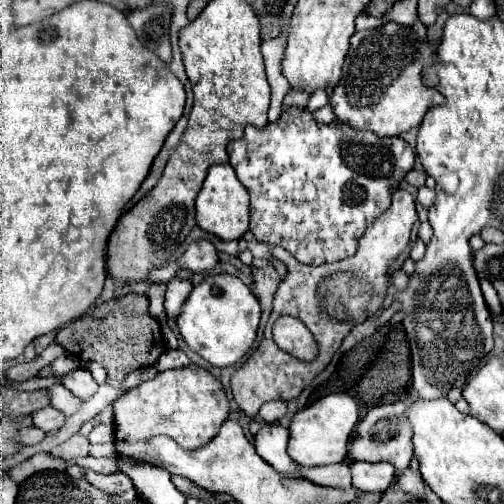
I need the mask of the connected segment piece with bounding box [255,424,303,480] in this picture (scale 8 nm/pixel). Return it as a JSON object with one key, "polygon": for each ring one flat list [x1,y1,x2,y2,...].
{"polygon":[[263,424,261,432,255,436,257,454,279,474,285,474,291,480,299,480,303,478,301,466,287,454,287,442,289,432,279,424]]}

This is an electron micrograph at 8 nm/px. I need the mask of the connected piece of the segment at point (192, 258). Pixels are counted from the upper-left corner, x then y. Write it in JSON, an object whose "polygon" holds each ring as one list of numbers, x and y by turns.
{"polygon":[[195,240,187,246,183,256,179,256,177,266,191,270,193,274,205,274,219,262,217,250,209,240]]}

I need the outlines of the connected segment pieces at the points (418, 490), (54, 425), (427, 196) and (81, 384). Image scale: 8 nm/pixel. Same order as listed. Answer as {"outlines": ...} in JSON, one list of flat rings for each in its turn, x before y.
{"outlines":[[[405,470,397,484,401,486,401,490,409,492,411,496,417,496,417,500,423,500,423,496,421,496,421,494,423,494,423,486,425,486,425,484,423,484,423,478,421,478,421,474,419,474,419,472]],[[47,406,47,408,33,412,31,420,33,420,33,426,41,428,43,432,51,432,51,430,57,430,63,424,65,416,59,410,55,410,53,406]],[[425,185,418,189,417,201,424,207,431,207,436,198,436,192,434,188,428,188]],[[77,368,77,370,69,372,69,374,65,374,65,376,61,378,61,384,63,384,67,390,71,390,75,396,79,396,81,400,93,396,95,390,97,390,97,382,95,382,95,380,91,378,91,374,89,374,87,370,83,370,83,368]]]}

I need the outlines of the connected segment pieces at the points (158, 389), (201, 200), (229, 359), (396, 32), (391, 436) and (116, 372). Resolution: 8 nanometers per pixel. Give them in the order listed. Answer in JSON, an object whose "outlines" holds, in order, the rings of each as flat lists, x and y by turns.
{"outlines":[[[189,364,179,370,165,370,157,378,139,384,115,402,115,442,119,456,145,462,145,454,139,454,147,436,165,434,171,436,183,448,197,448,207,444,229,416,229,402,221,382,217,382,207,370]],[[215,164,203,182,203,188,195,200,197,226,221,240,239,240,249,228,249,194,237,180,231,164]],[[219,274,219,276,207,276,199,286,191,290,185,308,181,310,181,318,177,318,177,328,181,338,189,344,189,348,195,350,211,366,235,366,247,354,247,350,253,346,257,338,259,316,261,316,261,308,255,294,249,290,249,286,245,286,235,276]],[[387,22,375,30,355,32,341,84,331,96,335,116,355,130,371,130,377,136,399,136,419,126,433,106,443,104,443,96,421,82,421,70,429,60,435,60,435,50,429,42,415,38,409,26]],[[395,402,395,404,381,404,373,406,373,410,367,412,367,416,357,424,353,432,353,440,349,446,349,460,351,462,389,462,397,470,409,468,409,462,413,458,413,444,411,444,411,428,409,420,405,418,405,404]],[[125,294,117,300,103,302,85,316,71,322,67,328,61,328,55,336,55,342,79,360,83,358,85,362,99,362,107,370,107,384,119,386,131,370,155,366,159,356,167,350,161,338,159,324,155,318,151,318,147,308,149,300,141,294]]]}

